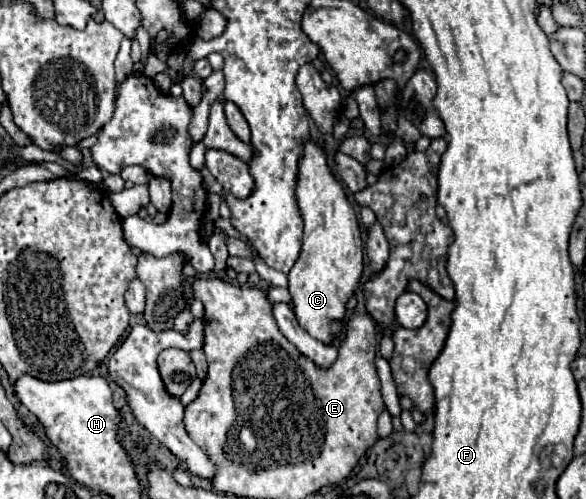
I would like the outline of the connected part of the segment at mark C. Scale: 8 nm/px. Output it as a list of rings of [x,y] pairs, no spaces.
[[[311,138],[305,140],[303,156],[299,160],[297,204],[299,204],[303,222],[305,222],[305,234],[303,234],[301,258],[295,262],[295,266],[287,274],[289,276],[289,292],[293,296],[293,310],[295,310],[297,322],[313,338],[329,344],[341,332],[341,326],[345,320],[345,302],[349,300],[349,296],[353,296],[353,292],[359,284],[359,278],[363,272],[363,242],[361,242],[361,232],[359,232],[355,210],[351,208],[343,186],[335,180],[329,164],[327,164],[325,150],[317,142],[313,142]]]

